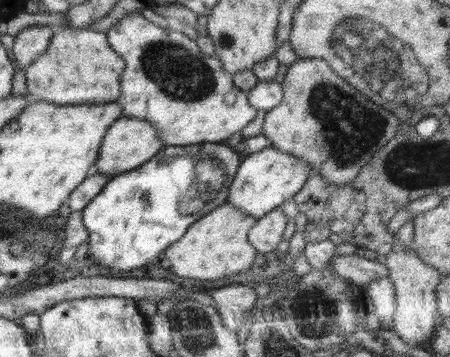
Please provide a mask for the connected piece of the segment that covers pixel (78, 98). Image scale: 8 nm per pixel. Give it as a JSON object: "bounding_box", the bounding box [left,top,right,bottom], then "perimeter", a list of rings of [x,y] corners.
{"bounding_box":[25,27,126,105],"perimeter":[[[65,27],[56,29],[47,50],[29,66],[25,76],[27,92],[32,101],[43,100],[57,105],[107,104],[119,101],[119,78],[126,68],[124,58],[117,54],[107,35],[93,29]]]}

